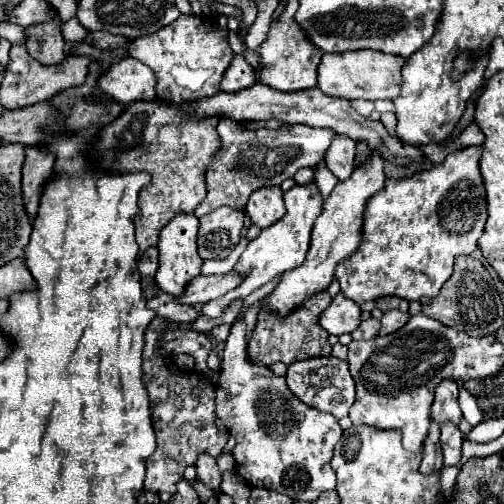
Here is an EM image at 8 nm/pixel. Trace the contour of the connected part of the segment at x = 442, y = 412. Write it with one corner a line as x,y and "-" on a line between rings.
443,380
437,384
435,388
435,400
433,400
433,420
437,424
445,424
445,422
453,422
459,424
463,420
463,414
459,410
459,402
457,402
457,382
453,380

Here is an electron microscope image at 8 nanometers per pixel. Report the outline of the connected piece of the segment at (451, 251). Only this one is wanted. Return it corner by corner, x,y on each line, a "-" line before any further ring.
463,148
425,172
417,172
405,180
385,180
385,188
369,198
363,214
363,230
359,248
335,268
341,292
355,304
379,300
383,296
397,296
403,300
433,298
453,272
453,260
459,254
471,254
483,234
487,220
487,200
483,180
479,178
481,148

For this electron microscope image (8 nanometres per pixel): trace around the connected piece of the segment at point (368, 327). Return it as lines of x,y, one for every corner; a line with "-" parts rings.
369,318
369,320
361,322
359,328
351,332
351,336
353,336
353,340
371,340
377,336
379,328
381,328
381,322
375,318

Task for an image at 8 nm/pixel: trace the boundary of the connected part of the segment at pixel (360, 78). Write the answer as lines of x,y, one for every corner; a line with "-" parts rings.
355,50
355,52
337,52
337,54
323,54
319,68
317,68
317,88
335,98
345,100
375,100
375,98
395,98
399,94
399,80
401,80
401,66
403,58
387,56
375,50

